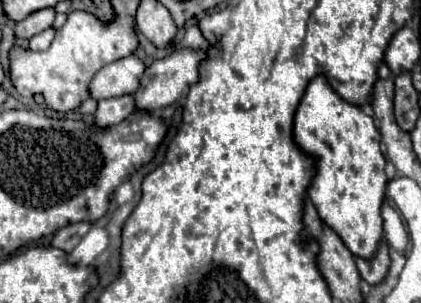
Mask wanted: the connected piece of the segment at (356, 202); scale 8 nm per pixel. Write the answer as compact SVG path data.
M323 74L315 76L293 118L293 140L295 144L315 160L315 176L309 184L309 198L315 204L321 220L333 228L339 238L345 242L345 246L361 258L373 258L373 250L377 250L377 242L383 236L383 220L381 220L381 204L385 198L385 158L381 154L381 138L375 128L375 122L371 116L367 116L361 106L345 102L327 82Z

